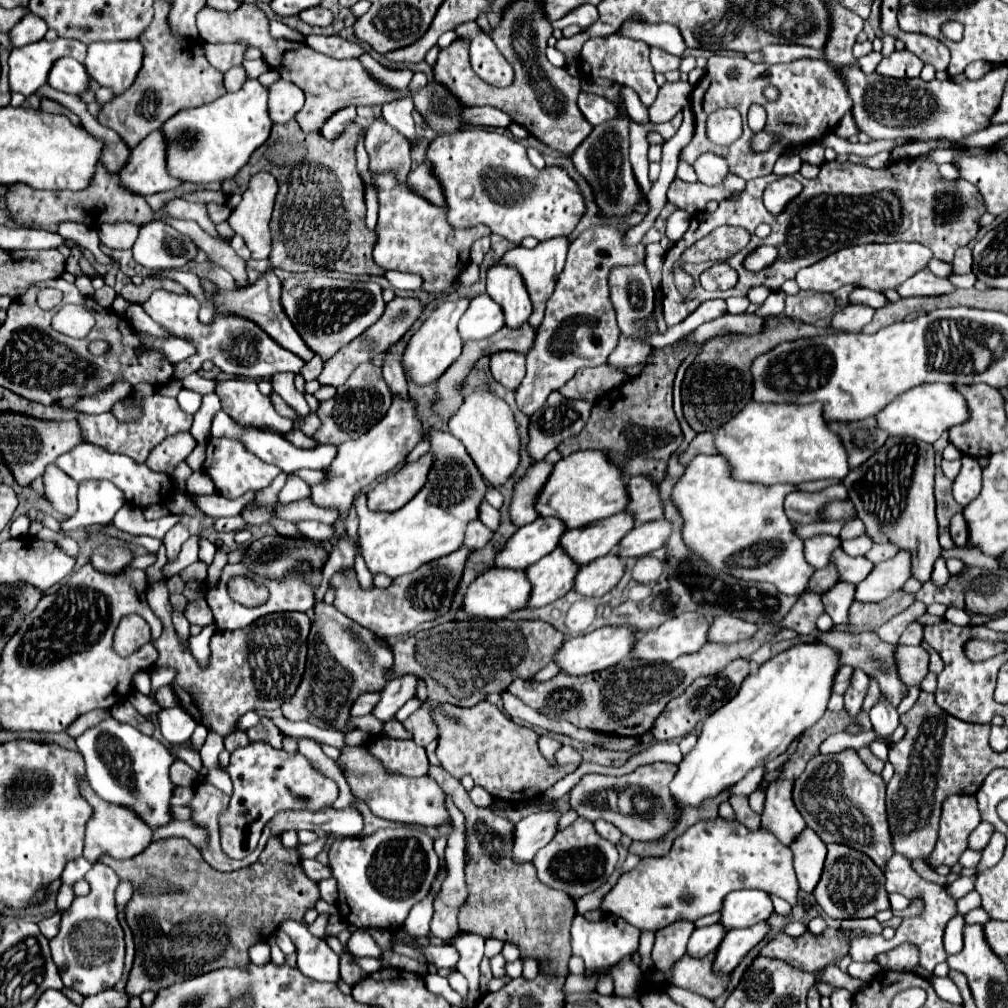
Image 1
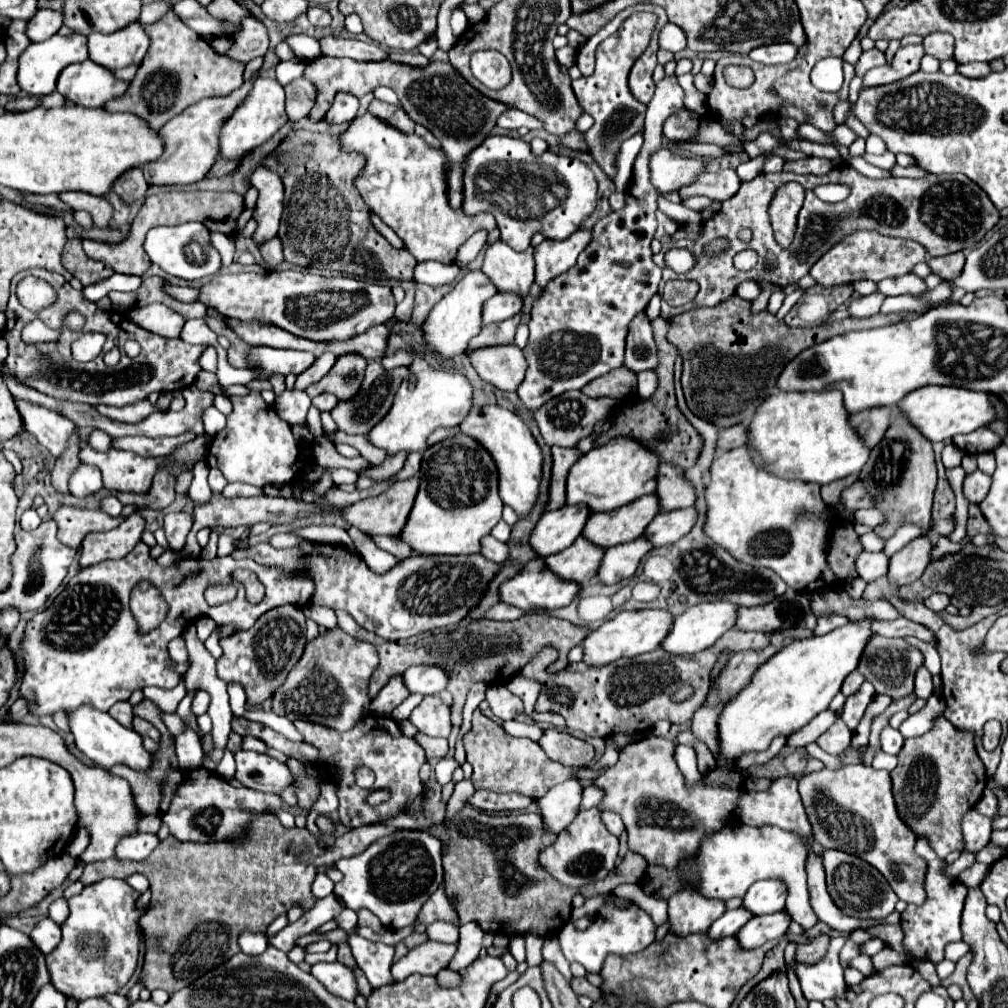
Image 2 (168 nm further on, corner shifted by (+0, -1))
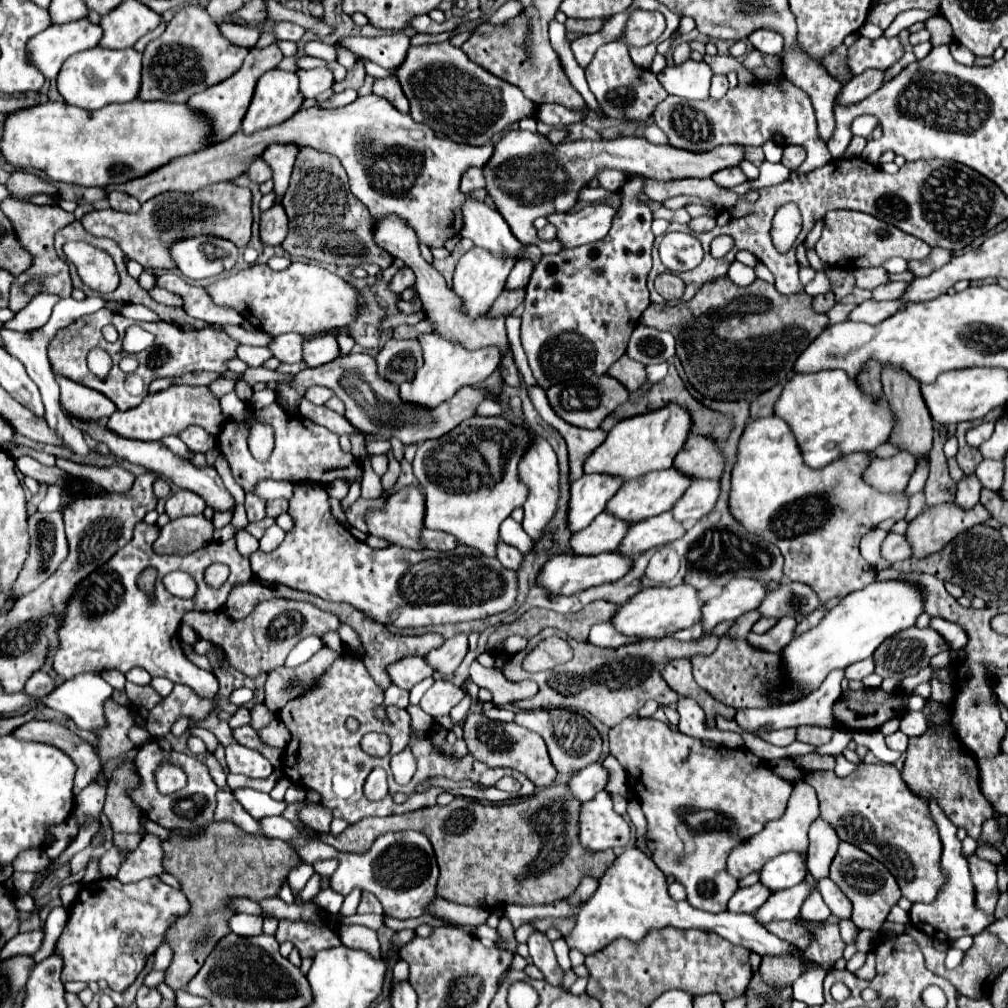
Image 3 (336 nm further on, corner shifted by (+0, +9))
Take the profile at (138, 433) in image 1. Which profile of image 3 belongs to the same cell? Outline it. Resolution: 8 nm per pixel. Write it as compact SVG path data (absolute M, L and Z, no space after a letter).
M189 425L187 429L183 429L183 433L177 433L177 437L193 451L209 451L215 447L215 437L211 437L205 429L199 429L199 425Z

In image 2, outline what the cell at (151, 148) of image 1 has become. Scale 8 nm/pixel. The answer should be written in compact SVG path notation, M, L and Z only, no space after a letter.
M255 71L235 93L227 97L203 99L191 107L187 107L179 117L171 119L167 125L161 127L161 137L165 143L163 159L155 163L147 163L143 167L145 179L149 185L191 185L205 177L205 173L213 167L219 155L219 131L223 123L233 115L233 111L243 103L247 93L253 89L253 83L259 79L259 71Z

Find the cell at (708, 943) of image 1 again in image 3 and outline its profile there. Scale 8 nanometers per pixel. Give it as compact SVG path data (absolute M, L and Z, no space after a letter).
M755 883L751 887L745 889L737 889L733 893L733 897L729 899L727 911L729 913L755 913L771 895L771 891L767 887L763 887L761 883Z

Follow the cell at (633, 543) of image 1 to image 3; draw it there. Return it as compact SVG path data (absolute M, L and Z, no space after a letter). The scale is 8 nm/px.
M693 481L683 497L673 505L671 513L679 523L695 523L707 515L719 497L719 481Z

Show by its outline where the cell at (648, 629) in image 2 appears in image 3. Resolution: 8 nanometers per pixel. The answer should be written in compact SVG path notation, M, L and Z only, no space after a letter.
M677 585L677 587L655 587L655 589L641 589L633 595L627 603L623 603L613 619L611 625L625 637L639 637L639 639L663 639L669 633L687 629L695 625L701 617L701 605L697 591L691 585Z

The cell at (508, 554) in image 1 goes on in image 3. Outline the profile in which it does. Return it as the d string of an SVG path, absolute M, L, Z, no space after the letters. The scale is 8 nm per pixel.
M583 475L579 481L571 483L567 527L573 533L585 529L599 513L603 513L605 503L621 485L623 481L607 475Z

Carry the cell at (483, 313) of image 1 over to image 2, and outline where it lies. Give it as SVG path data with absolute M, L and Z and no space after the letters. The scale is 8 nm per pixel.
M497 293L483 305L483 323L505 321L521 311L521 297L517 293Z

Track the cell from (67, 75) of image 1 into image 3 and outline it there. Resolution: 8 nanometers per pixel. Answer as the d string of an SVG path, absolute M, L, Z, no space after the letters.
M95 47L67 59L67 65L63 65L57 77L57 89L63 95L63 99L71 105L83 109L99 109L109 103L127 103L135 99L139 91L139 81L141 81L141 53L137 53L135 49L113 51Z

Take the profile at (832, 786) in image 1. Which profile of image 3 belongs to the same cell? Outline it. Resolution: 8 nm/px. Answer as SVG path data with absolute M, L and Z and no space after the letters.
M861 763L847 777L837 777L835 771L809 771L803 775L803 781L817 791L819 805L821 805L821 819L835 829L841 841L847 841L863 849L877 861L881 861L899 883L903 897L907 897L911 903L917 903L917 901L931 903L937 897L937 891L943 885L943 875L939 871L939 857L941 857L939 833L935 823L929 817L927 799L919 799L907 789L895 765Z

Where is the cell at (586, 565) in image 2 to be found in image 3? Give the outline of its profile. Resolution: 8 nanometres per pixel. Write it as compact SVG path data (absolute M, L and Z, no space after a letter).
M597 515L589 527L571 535L569 545L575 555L599 555L617 551L623 535L631 525L625 521L615 521L613 515Z

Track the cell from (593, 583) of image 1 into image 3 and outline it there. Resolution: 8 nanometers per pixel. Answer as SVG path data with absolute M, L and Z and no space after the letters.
M667 511L657 517L651 517L651 519L631 525L627 535L623 537L617 553L629 555L629 557L641 555L651 547L673 543L677 537L683 537L683 533L685 533L683 525L679 525Z

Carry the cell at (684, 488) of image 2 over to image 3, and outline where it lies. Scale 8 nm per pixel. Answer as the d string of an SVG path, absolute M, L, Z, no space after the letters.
M691 435L683 449L677 453L673 467L691 479L713 479L717 481L723 471L723 457L719 447L701 435Z

